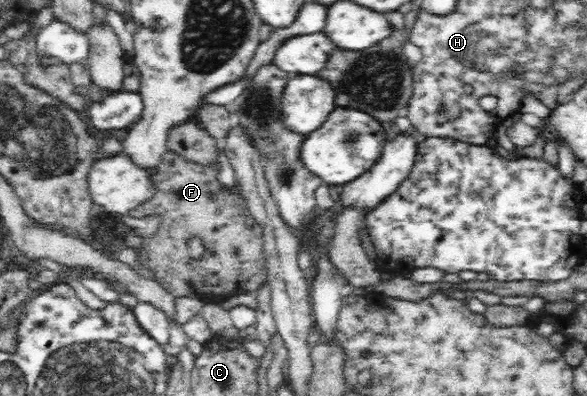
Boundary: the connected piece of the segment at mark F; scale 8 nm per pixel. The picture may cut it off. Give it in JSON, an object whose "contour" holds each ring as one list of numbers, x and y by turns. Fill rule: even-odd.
{"contour":[[169,149,166,151,156,169,149,173,150,196,128,213,129,217,133,219,159,219,161,221,160,225,148,237,143,237,140,249,136,254,138,254,140,265,144,269,152,271,152,279,155,279,162,286,162,289,166,290,166,293,174,297,186,296,198,298,204,304,218,304,233,295,242,295,242,293,255,295,259,302,259,308,256,309,257,319,254,323,257,329,255,339,261,341,265,349,268,349,271,347,272,337,277,331,270,308,268,308,270,290,267,286,265,258,263,257,263,228,254,218,253,213,250,212,249,201,244,196,240,180,236,180,234,189,228,189,216,178,218,168,219,166,214,160,200,164],[192,232,200,237,210,235,208,241,202,239,206,251,202,254,200,265,188,253,188,246,185,242,188,237,182,237,184,241,178,239,180,247,168,245,172,239,170,235,191,235]]}

